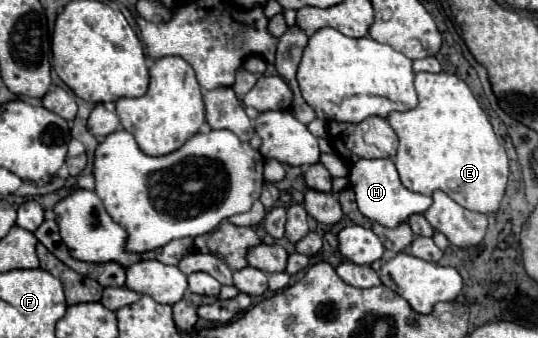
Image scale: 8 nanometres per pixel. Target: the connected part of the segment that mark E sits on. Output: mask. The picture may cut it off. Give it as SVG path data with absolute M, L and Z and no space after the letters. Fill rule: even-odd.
M440 72L416 74L418 106L406 112L392 112L388 124L398 136L398 156L394 158L402 184L426 196L442 190L456 204L494 214L500 208L508 182L508 156L494 136L486 112L458 76Z

